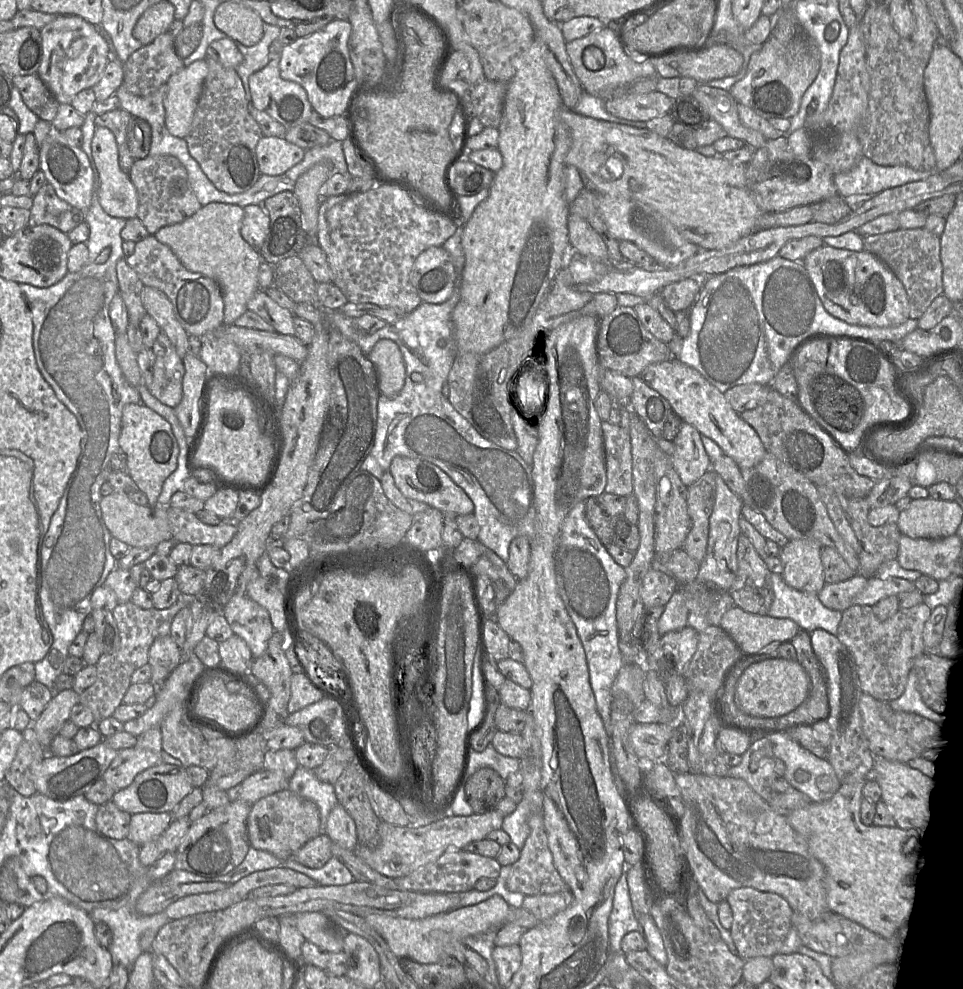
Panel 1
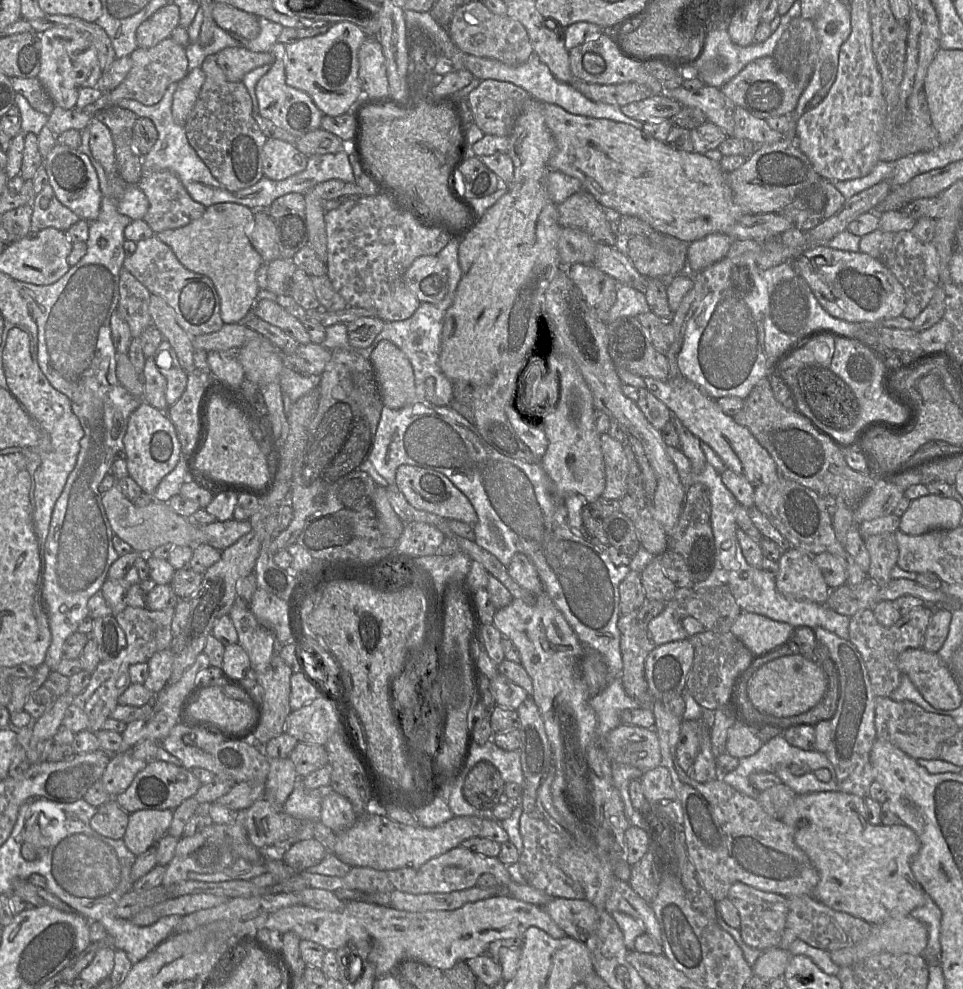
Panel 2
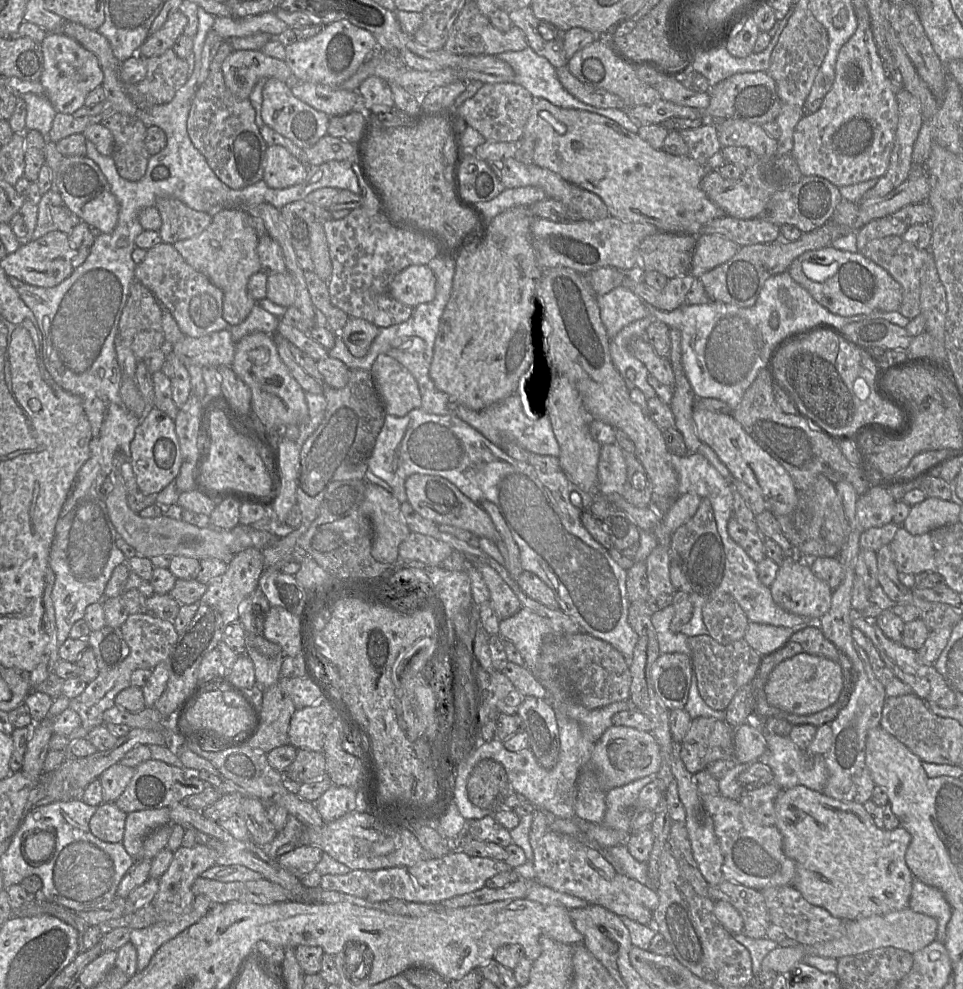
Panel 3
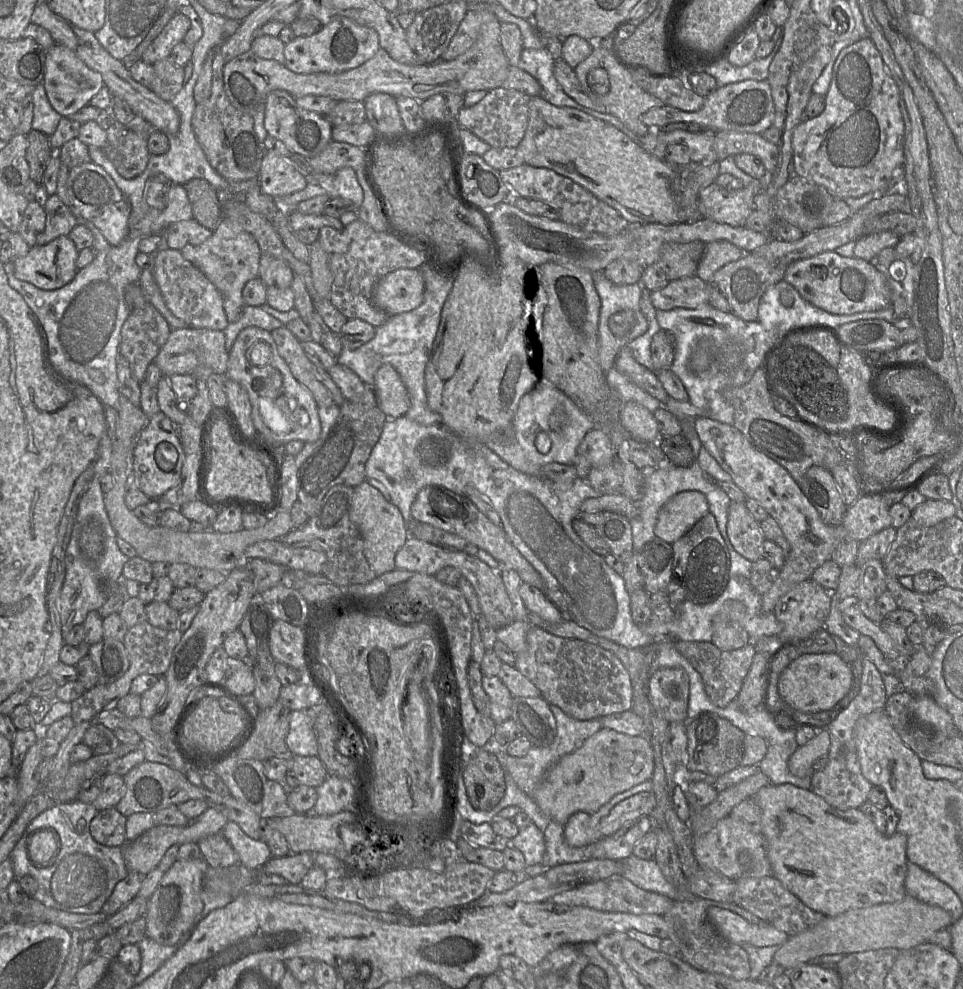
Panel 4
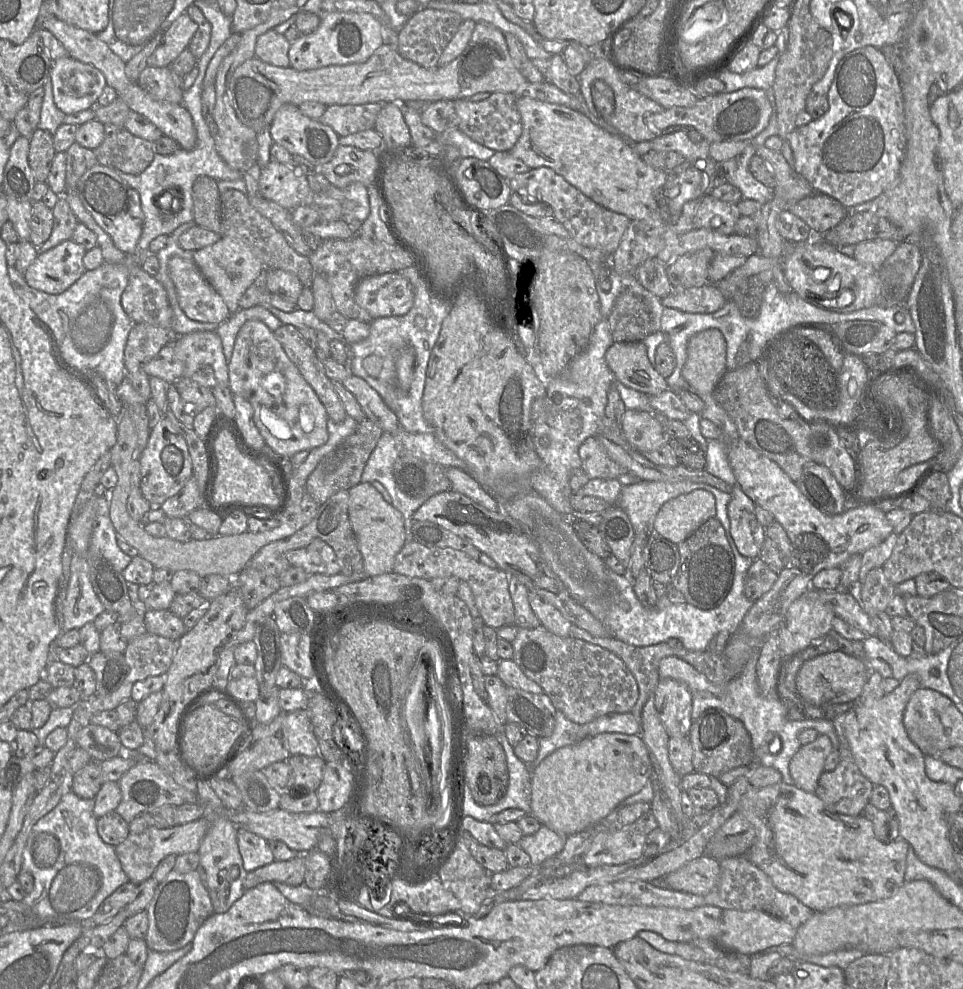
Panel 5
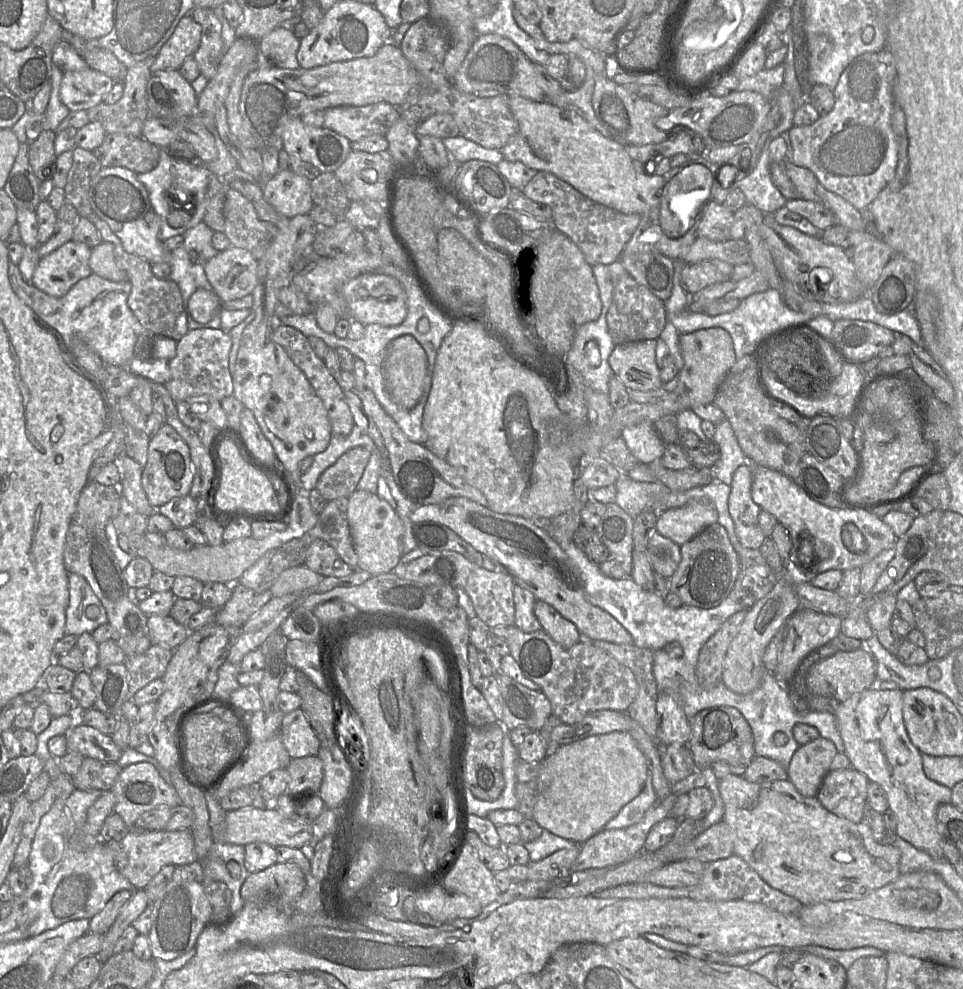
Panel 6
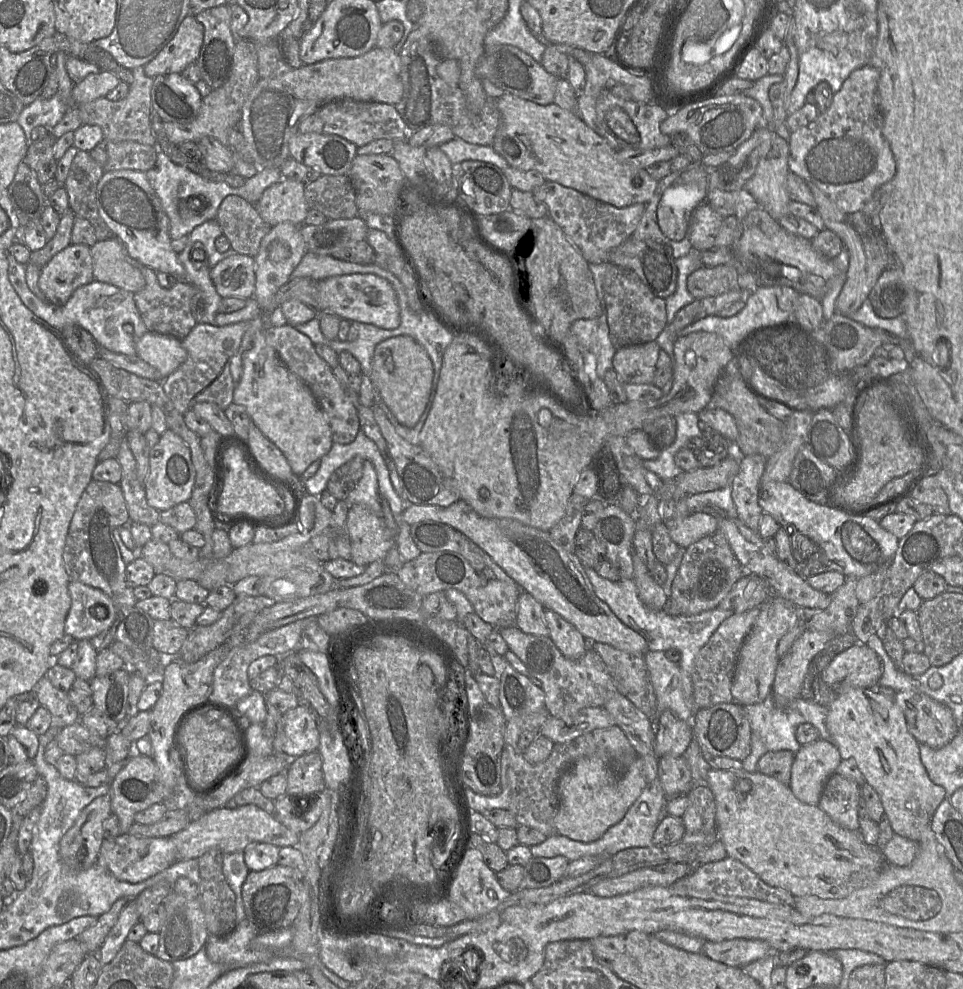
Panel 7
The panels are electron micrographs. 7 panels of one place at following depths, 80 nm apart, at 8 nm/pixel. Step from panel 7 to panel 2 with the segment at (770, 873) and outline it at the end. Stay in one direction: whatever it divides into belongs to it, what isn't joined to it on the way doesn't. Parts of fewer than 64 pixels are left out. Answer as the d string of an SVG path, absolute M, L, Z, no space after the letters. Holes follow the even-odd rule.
M841 791L797 794L781 820L792 830L796 845L805 852L818 872L819 881L812 896L822 904L872 925L905 917L924 904L928 895L910 867L911 859L920 849L917 835L903 823L891 826L868 823L864 798Z

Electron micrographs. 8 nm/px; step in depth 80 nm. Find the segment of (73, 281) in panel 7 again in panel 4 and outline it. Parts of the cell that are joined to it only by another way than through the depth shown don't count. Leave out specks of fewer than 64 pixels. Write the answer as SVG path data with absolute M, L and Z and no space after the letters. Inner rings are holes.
M60 236L45 245L30 247L26 256L10 264L19 280L44 290L56 290L75 277L79 250L69 236Z

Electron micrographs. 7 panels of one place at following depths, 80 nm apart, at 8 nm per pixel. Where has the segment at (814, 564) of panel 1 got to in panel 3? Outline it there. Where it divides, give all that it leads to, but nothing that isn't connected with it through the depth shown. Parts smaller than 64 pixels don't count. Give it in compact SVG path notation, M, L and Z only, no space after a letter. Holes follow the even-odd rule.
M799 556L785 557L779 565L778 573L770 586L774 602L787 612L817 621L824 616L831 605L832 589L818 578L809 562Z

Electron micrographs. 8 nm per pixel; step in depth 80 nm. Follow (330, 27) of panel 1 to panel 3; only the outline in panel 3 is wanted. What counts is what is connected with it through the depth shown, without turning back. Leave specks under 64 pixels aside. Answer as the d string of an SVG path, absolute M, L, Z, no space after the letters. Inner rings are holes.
M340 20L326 25L319 34L305 40L296 40L285 46L285 62L298 78L300 83L291 88L292 93L302 102L315 110L324 112L329 117L342 116L360 108L360 95L358 91L343 89L341 85L349 79L378 49L376 38L363 28L357 27L347 20Z

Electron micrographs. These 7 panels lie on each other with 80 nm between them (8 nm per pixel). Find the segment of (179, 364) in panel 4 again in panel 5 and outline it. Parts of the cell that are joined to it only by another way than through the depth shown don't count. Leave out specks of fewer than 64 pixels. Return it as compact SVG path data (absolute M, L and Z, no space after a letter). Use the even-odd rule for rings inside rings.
M173 341L163 346L158 354L144 364L143 369L149 377L158 377L173 384L184 375L184 364L174 355Z

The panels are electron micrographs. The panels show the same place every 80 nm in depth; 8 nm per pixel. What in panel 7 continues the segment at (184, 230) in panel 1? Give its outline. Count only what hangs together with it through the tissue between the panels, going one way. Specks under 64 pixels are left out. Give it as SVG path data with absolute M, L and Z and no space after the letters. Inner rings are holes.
M235 253L218 262L210 277L221 298L253 298L256 284L255 259Z

